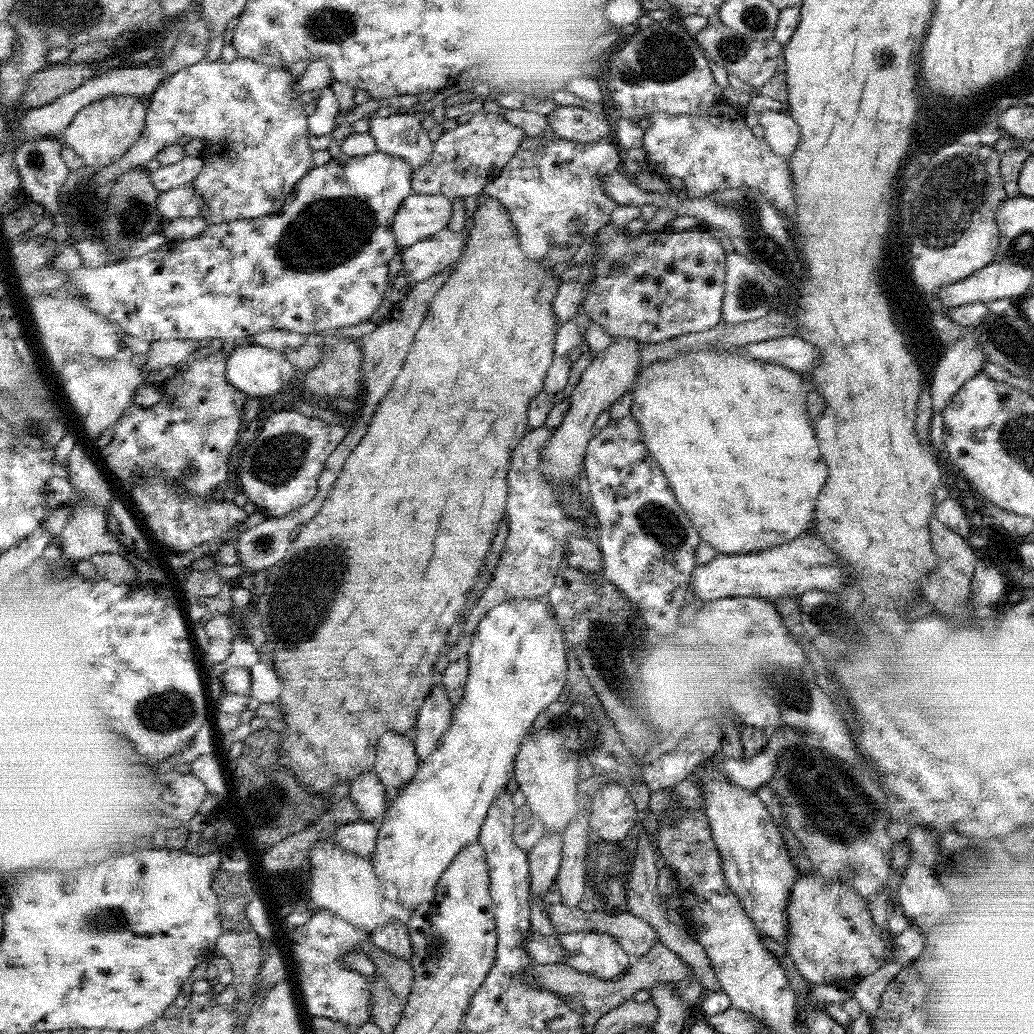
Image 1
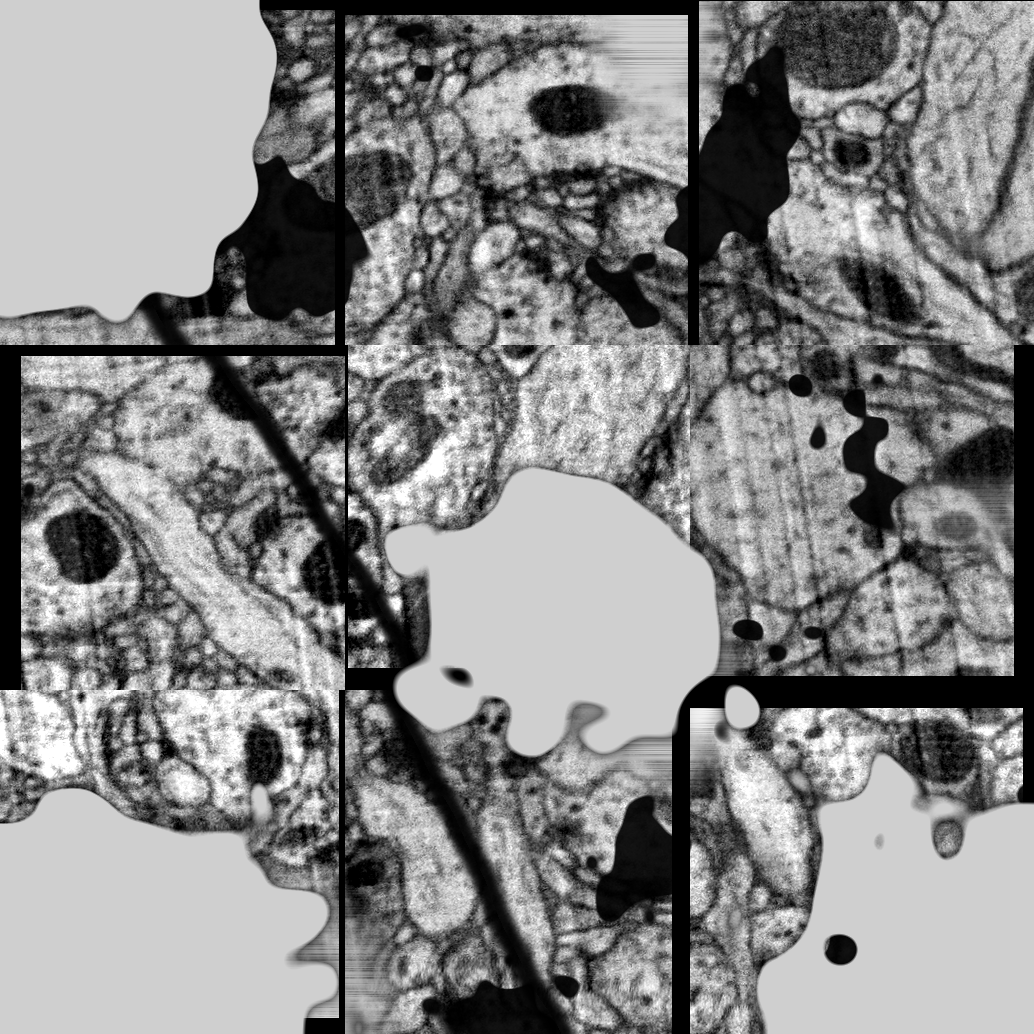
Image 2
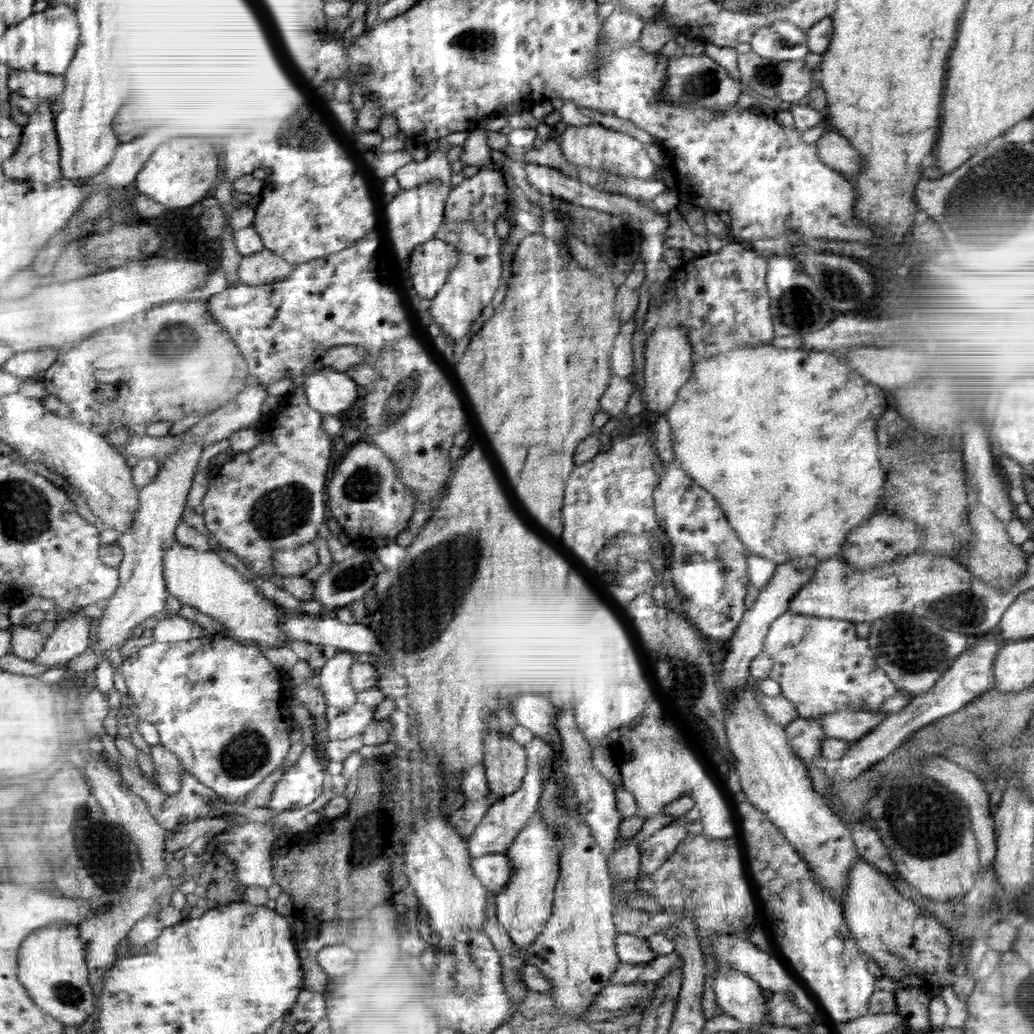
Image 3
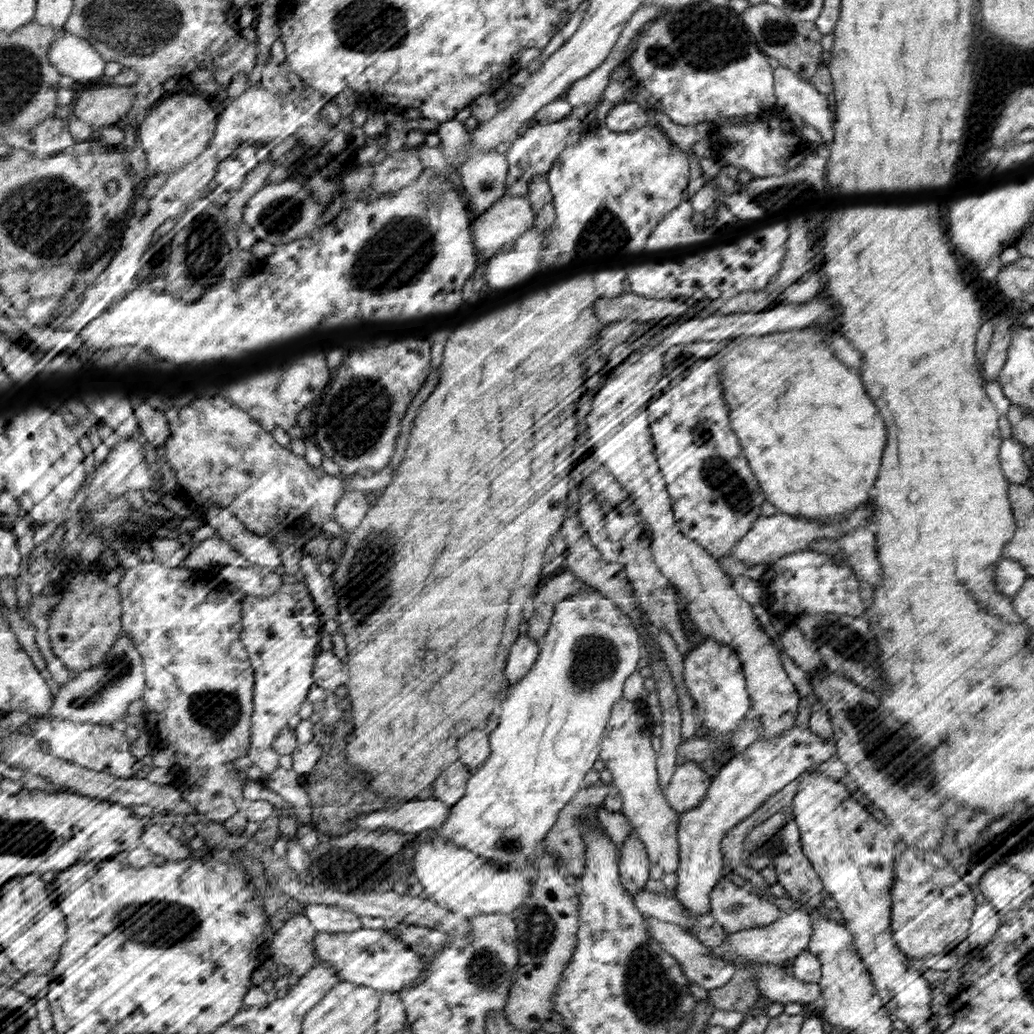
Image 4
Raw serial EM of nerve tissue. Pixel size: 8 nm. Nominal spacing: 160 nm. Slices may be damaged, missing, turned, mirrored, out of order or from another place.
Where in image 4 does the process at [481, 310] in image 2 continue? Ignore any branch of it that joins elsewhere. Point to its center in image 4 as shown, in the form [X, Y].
[508, 220]

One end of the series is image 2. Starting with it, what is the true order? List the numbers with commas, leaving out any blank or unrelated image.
2, 3, 1, 4

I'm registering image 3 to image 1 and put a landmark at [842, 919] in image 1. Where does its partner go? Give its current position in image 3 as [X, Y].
[929, 929]

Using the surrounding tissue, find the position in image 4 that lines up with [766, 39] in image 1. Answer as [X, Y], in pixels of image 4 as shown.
[813, 27]

